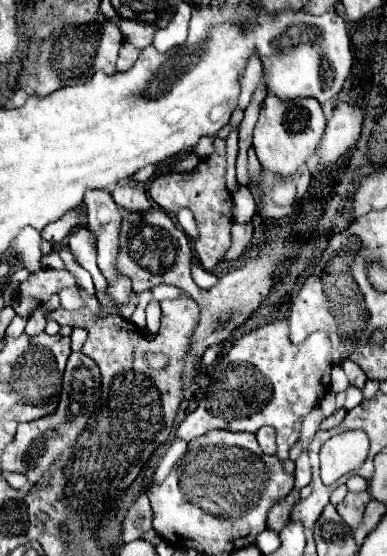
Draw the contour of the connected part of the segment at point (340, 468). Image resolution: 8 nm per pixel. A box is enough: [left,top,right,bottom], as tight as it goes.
[320,431,369,485]

